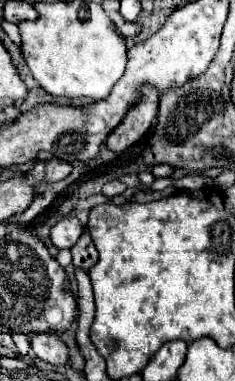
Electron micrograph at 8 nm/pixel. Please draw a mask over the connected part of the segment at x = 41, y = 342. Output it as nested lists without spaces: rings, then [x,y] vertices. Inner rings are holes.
[[[38,333],[32,335],[32,351],[38,359],[48,361],[52,365],[68,365],[70,353],[66,343],[56,333]]]

